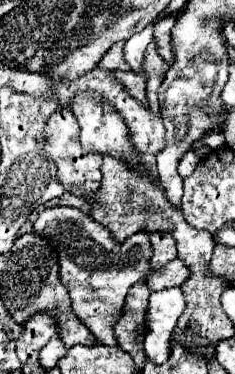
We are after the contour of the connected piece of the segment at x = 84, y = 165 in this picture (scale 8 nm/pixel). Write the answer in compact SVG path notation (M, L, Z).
M69 109L57 111L49 117L45 125L45 153L55 161L57 165L57 181L73 195L83 197L91 195L101 187L101 163L103 157L97 153L83 155L79 145L79 125L75 121L75 115Z

